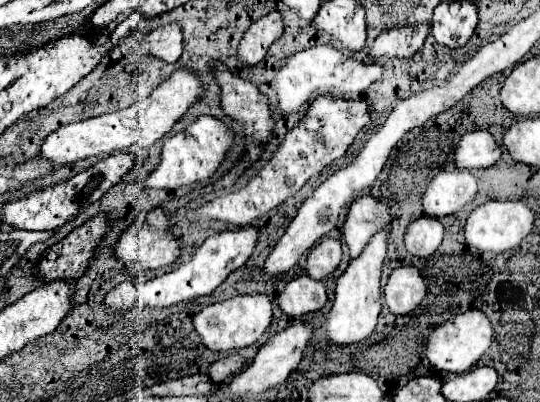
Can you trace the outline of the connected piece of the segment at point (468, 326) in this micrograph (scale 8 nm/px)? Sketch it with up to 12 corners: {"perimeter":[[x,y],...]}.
{"perimeter":[[479,309],[427,335],[439,371],[465,373],[489,349],[493,329]]}

